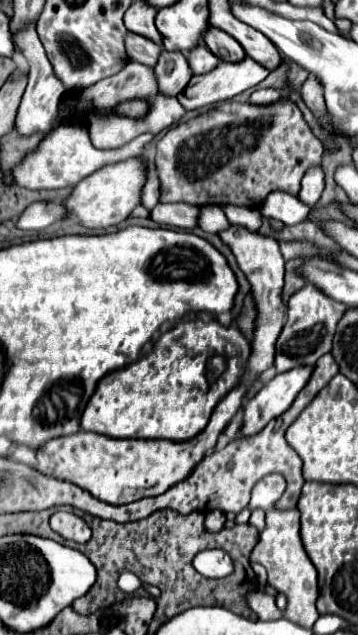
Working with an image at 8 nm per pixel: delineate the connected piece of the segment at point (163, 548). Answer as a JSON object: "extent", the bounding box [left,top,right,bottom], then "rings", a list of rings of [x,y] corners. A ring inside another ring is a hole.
{"extent":[71,509,259,619],"rings":[[[161,509],[141,521],[131,521],[125,525],[119,525],[115,521],[103,521],[81,511],[77,511],[77,515],[89,523],[93,537],[83,545],[71,543],[71,547],[89,557],[89,561],[97,569],[97,581],[87,595],[75,599],[75,611],[89,615],[113,605],[115,601],[123,601],[125,595],[117,587],[117,577],[119,569],[125,569],[133,571],[143,581],[143,585],[155,585],[161,591],[167,591],[167,615],[177,615],[179,611],[191,609],[195,605],[223,605],[229,611],[245,615],[247,619],[257,617],[247,605],[247,593],[253,593],[257,589],[255,573],[249,567],[249,555],[259,537],[253,525],[235,525],[233,529],[211,533],[203,525],[203,513],[193,511],[189,515],[181,515],[173,509]],[[203,549],[227,551],[235,563],[235,573],[225,579],[207,579],[199,575],[193,569],[191,561]],[[169,605],[173,605],[173,609],[169,609]]]}

